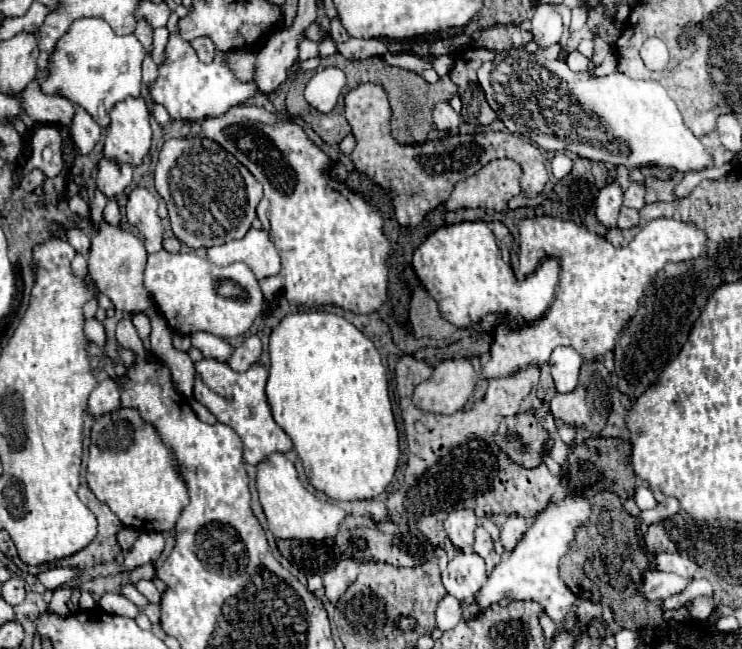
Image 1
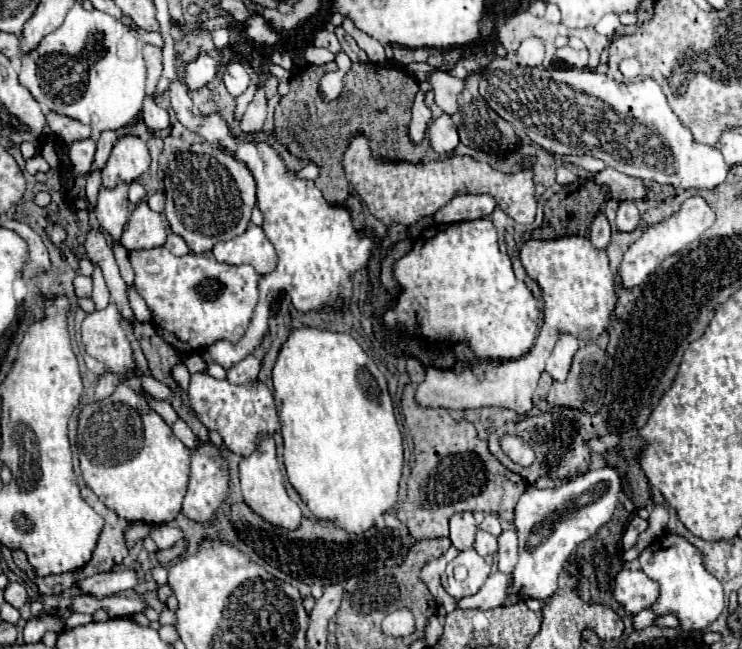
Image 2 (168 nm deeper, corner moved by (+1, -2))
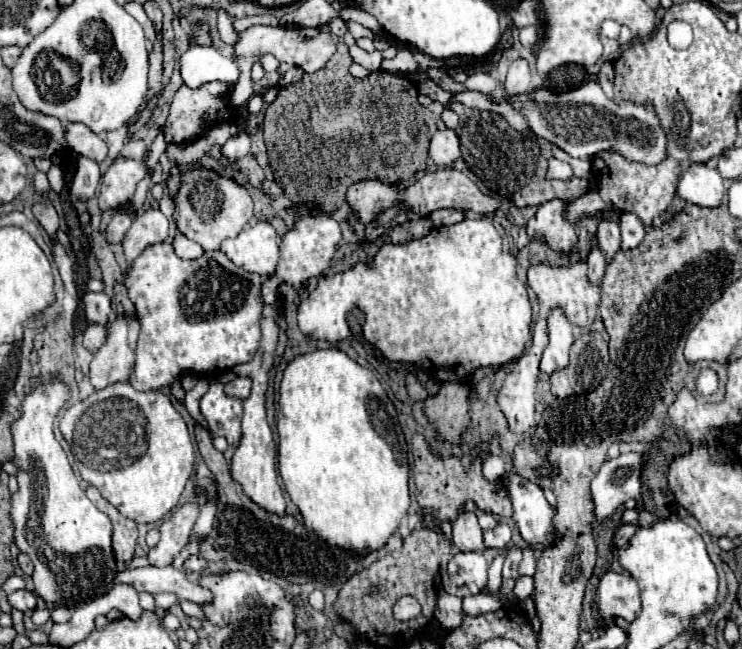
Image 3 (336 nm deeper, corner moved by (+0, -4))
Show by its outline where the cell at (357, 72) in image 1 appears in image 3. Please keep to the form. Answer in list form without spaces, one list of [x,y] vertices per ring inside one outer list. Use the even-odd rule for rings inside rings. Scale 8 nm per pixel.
[[[337,43],[337,53],[327,61],[325,69],[319,69],[317,73],[305,73],[301,81],[277,91],[275,101],[265,111],[263,123],[269,167],[285,197],[291,203],[313,203],[327,215],[345,205],[345,193],[349,185],[357,181],[377,179],[381,183],[395,185],[399,181],[411,179],[421,169],[425,171],[429,139],[437,129],[445,127],[441,121],[443,105],[419,105],[417,85],[411,83],[407,77],[387,71],[375,71],[365,79],[357,79],[347,71],[347,65],[351,63],[353,59],[347,53],[347,45]]]

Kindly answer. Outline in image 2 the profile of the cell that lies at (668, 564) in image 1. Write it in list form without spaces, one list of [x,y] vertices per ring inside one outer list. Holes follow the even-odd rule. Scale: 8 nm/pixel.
[[[666,533],[654,545],[646,547],[640,553],[640,565],[642,571],[660,585],[660,597],[652,605],[656,617],[664,613],[674,613],[680,619],[682,631],[704,631],[722,613],[724,609],[722,583],[704,569],[700,551],[684,537]]]

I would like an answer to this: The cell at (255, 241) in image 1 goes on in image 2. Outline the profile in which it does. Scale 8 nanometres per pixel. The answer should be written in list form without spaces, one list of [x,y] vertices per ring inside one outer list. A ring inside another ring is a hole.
[[[250,225],[244,235],[238,235],[230,241],[220,241],[212,249],[214,257],[220,263],[252,265],[260,275],[272,273],[276,269],[276,251],[266,239],[264,231],[256,225]]]

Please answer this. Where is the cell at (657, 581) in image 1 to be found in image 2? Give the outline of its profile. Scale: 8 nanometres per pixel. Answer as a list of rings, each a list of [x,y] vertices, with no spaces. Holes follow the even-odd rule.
[[[622,569],[616,577],[614,597],[628,613],[636,615],[644,607],[650,607],[652,603],[656,603],[656,595],[660,595],[658,589],[660,587],[656,587],[656,581],[648,579],[644,571]]]

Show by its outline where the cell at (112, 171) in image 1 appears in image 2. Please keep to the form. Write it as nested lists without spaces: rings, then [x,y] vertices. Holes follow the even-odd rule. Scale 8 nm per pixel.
[[[118,183],[116,187],[100,187],[96,217],[104,231],[112,235],[112,239],[120,239],[124,223],[128,221],[128,187],[130,183]]]

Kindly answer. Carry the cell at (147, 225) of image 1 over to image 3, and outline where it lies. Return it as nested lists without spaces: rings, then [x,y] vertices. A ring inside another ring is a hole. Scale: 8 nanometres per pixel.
[[[149,209],[145,213],[139,213],[133,219],[133,225],[123,241],[127,261],[131,263],[135,257],[139,257],[145,247],[163,243],[167,239],[167,233],[169,233],[169,221],[159,209]]]

